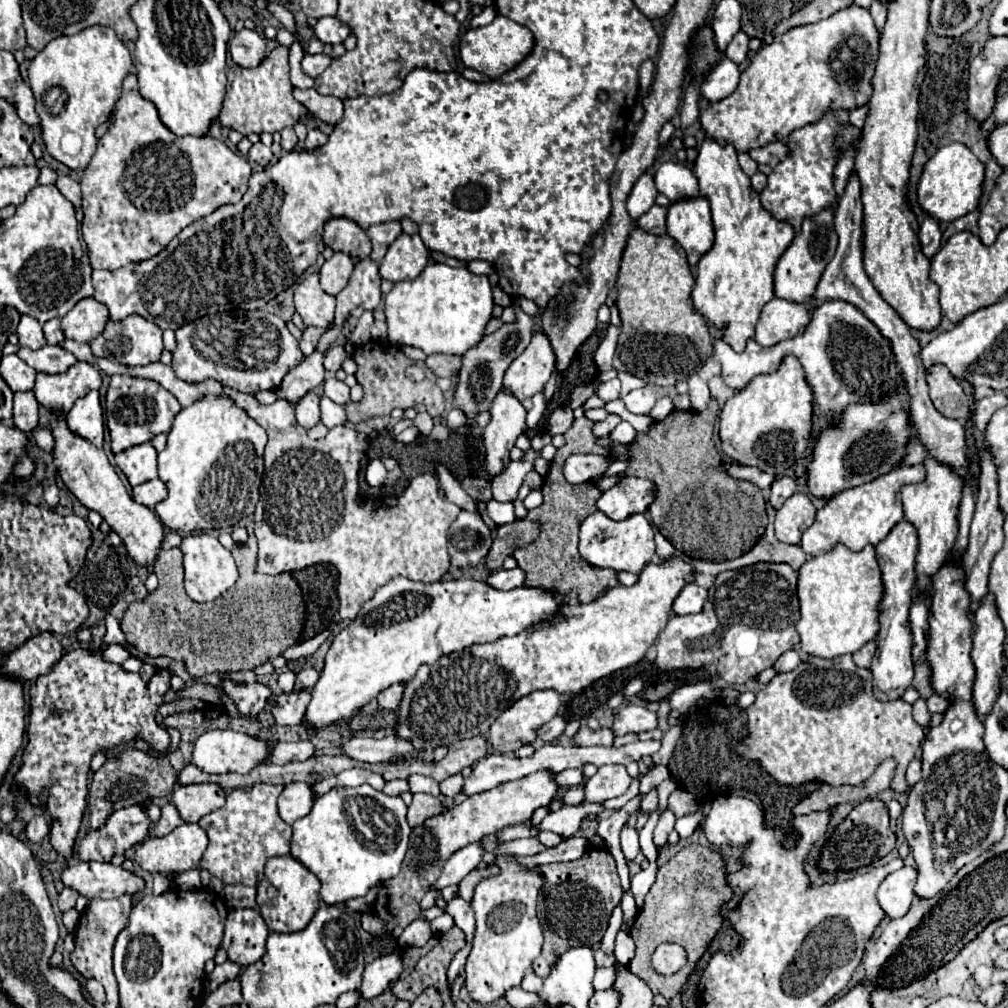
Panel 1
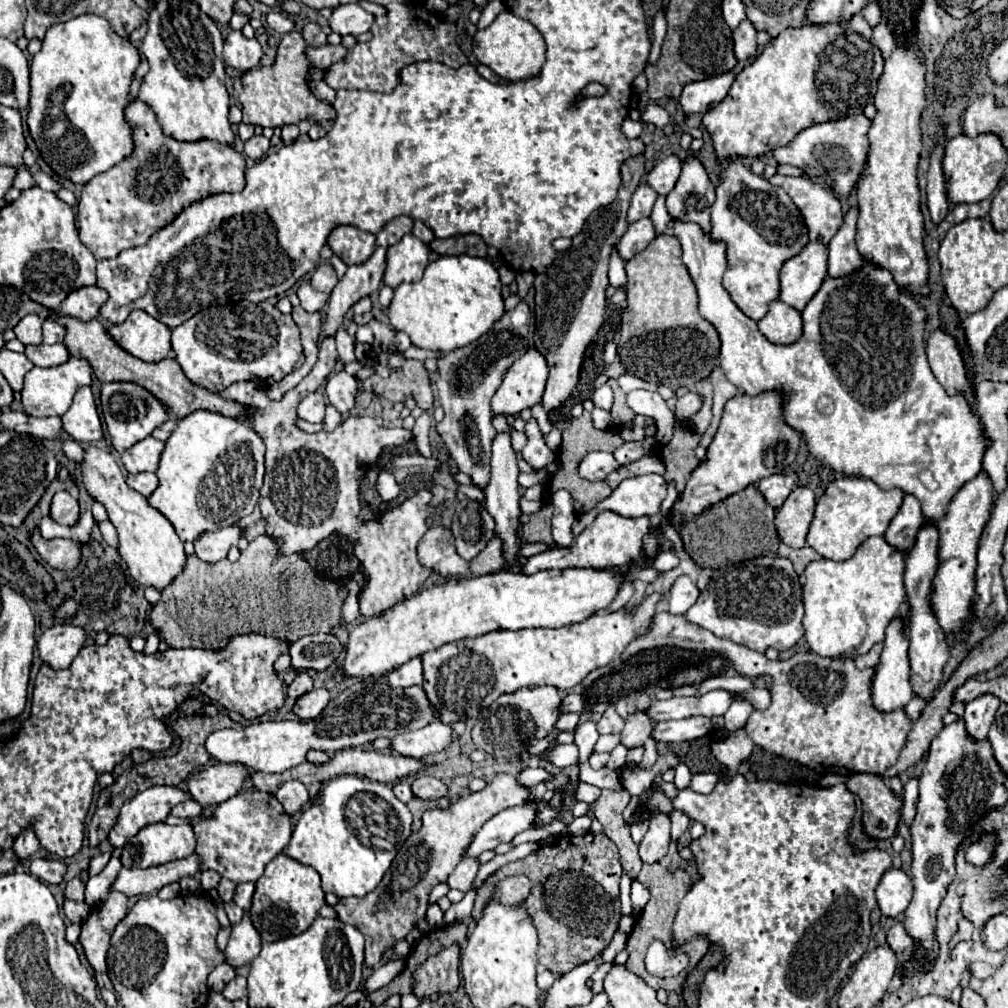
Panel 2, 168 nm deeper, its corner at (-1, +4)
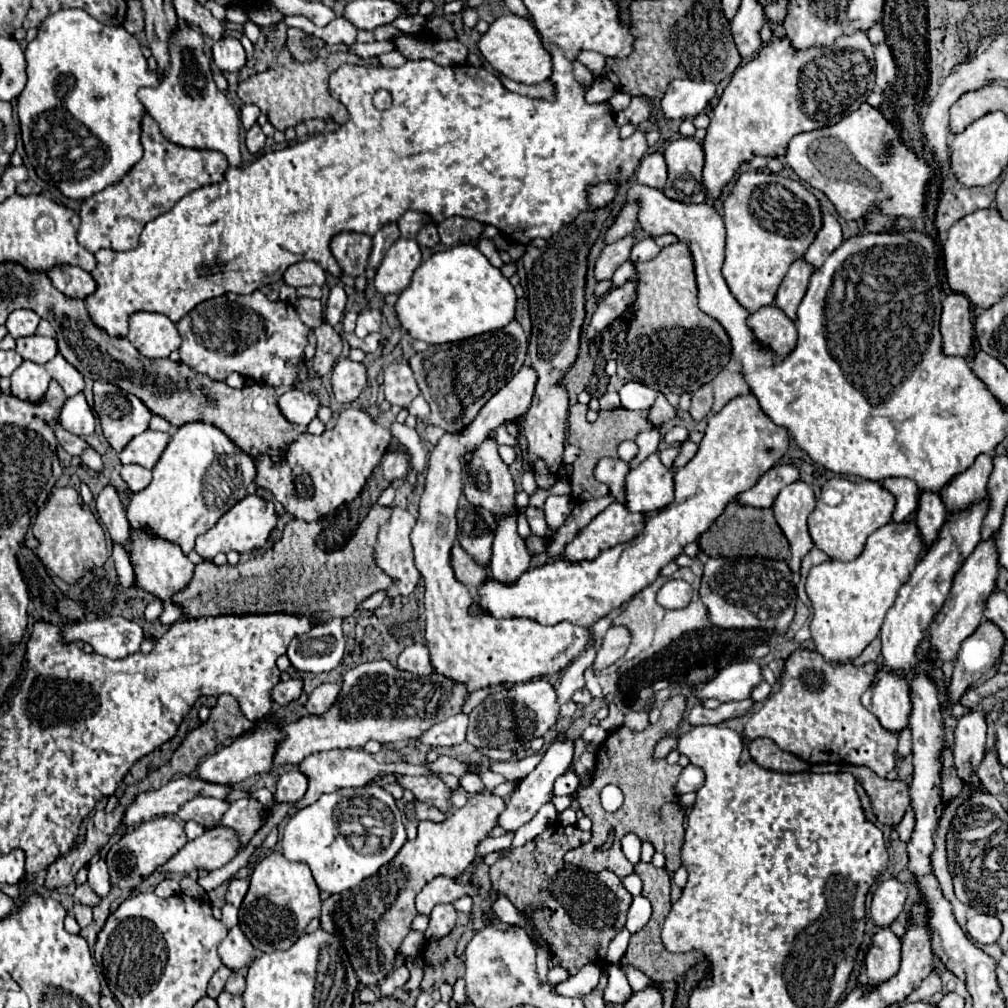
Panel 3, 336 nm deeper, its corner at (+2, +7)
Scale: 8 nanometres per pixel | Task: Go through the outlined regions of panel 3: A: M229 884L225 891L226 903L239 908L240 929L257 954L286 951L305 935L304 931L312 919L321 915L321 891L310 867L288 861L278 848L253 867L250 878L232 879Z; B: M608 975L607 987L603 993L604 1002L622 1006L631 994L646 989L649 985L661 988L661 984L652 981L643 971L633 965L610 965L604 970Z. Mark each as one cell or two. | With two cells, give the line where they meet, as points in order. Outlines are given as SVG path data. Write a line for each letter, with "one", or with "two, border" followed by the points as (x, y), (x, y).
A: two, border (249, 878), (248, 887), (239, 908)
B: two, border (619, 964), (618, 967), (634, 992)

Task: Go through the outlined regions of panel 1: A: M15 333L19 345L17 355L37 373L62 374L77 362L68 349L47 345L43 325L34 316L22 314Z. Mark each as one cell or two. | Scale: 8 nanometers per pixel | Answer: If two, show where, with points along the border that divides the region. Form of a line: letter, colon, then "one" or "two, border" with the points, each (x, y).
A: two, border (47, 345), (37, 349), (19, 347)

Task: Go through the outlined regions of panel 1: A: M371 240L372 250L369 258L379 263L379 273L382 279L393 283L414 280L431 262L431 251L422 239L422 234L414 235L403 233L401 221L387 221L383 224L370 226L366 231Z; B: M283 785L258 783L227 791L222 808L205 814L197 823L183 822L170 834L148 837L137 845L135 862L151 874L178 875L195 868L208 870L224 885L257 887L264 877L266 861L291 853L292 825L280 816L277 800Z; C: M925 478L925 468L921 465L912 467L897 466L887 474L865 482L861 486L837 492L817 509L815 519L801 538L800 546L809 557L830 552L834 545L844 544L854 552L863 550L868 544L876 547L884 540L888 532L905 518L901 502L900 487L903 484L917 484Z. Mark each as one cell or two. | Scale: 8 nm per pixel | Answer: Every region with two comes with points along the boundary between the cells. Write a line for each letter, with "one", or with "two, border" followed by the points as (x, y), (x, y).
A: two, border (403, 233), (387, 248), (379, 263)
B: two, border (197, 822), (207, 836), (207, 845), (199, 860), (199, 867)
C: one

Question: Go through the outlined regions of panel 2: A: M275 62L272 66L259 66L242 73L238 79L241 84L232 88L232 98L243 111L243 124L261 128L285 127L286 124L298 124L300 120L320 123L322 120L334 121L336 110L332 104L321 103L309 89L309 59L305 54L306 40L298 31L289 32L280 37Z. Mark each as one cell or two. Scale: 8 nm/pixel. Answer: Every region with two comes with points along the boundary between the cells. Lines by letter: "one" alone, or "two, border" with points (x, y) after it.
A: one

